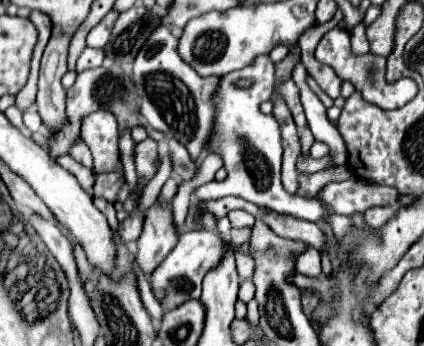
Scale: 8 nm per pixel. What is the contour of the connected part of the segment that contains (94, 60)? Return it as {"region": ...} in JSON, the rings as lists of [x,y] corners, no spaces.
{"region":[[[86,47],[82,51],[82,55],[78,57],[78,73],[86,71],[86,69],[96,69],[100,67],[104,61],[104,51],[102,49],[90,49]]]}

